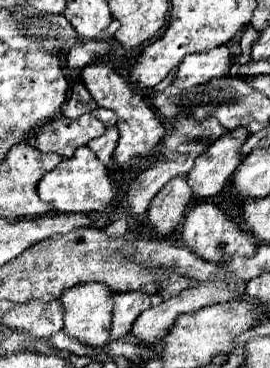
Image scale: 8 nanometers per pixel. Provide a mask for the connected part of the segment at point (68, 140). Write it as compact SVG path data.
M80 115L78 119L58 117L34 131L34 147L42 153L72 157L76 147L86 145L104 131L106 127L92 115Z

